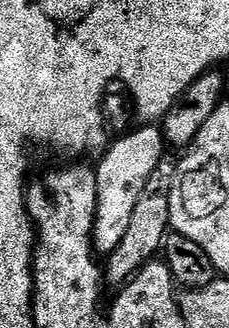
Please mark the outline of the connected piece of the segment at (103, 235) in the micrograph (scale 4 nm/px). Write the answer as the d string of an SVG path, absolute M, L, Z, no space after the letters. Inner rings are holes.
M145 125L138 131L122 134L122 139L114 138L106 146L101 159L95 163L97 172L97 212L93 222L93 249L98 256L108 257L115 253L119 241L127 233L127 228L134 214L135 205L155 172L163 156L167 151L167 144L164 135L161 134L160 126Z

